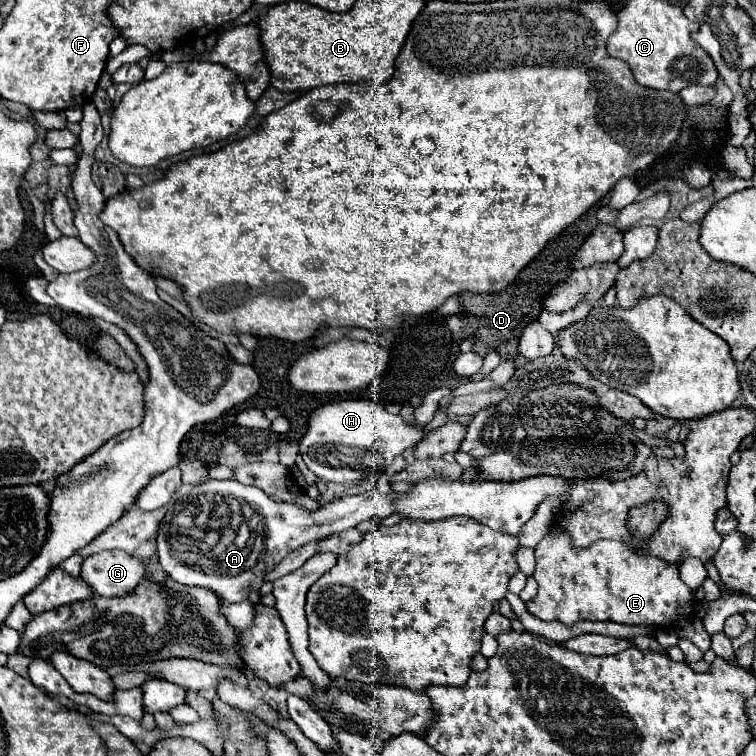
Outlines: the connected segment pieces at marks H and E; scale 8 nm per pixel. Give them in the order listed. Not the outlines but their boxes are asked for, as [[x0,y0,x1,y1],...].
[[300,399,426,485],[526,527,698,627]]

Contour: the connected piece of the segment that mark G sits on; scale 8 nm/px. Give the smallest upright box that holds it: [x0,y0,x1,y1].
[82,551,146,597]

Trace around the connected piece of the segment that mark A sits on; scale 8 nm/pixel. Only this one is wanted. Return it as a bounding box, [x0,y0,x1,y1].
[158,475,572,603]

